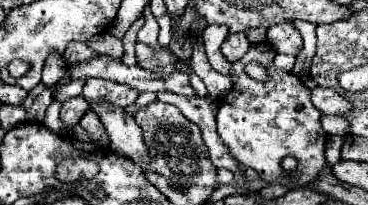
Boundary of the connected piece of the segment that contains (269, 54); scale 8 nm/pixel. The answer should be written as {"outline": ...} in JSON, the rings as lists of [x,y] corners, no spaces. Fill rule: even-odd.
{"outline":[[[255,43],[249,51],[235,63],[231,63],[233,85],[229,93],[221,99],[217,109],[217,131],[223,143],[227,143],[231,155],[239,159],[245,167],[255,169],[261,179],[271,183],[281,183],[289,189],[305,183],[313,183],[325,169],[325,143],[327,135],[321,129],[321,113],[311,103],[311,91],[301,83],[299,77],[287,73],[273,65],[277,51],[269,43]],[[249,61],[259,61],[269,69],[271,81],[257,83],[243,73],[243,65]],[[293,155],[297,159],[297,169],[293,173],[283,171],[281,159]]]}

